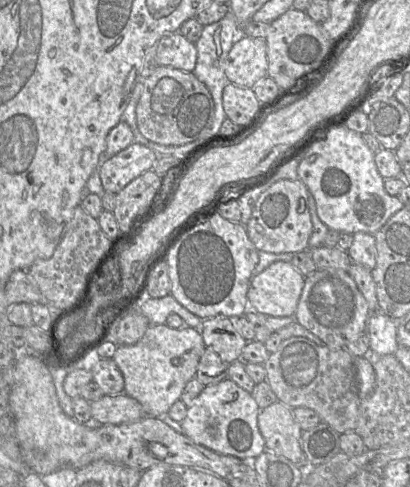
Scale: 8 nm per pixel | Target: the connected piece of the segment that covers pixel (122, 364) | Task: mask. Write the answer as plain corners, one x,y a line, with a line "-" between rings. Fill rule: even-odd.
151,325
137,343
118,345
113,360
123,375
124,393
141,404
145,416
159,417
168,413
188,381
196,376
205,348
200,329

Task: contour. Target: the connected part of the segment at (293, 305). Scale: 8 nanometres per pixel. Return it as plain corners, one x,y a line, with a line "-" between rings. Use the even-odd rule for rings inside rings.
276,261
252,277
248,308
263,316
294,316
304,284
305,276
291,262

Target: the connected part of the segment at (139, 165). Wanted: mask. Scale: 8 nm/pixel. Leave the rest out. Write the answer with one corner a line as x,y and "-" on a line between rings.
136,142
113,157
103,156
98,172
105,192
117,194
132,180
151,170
156,160
153,150

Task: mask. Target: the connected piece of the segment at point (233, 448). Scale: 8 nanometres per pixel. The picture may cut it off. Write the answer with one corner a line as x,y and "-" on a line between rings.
225,378
204,385
180,423
183,434
193,442
220,454
237,457
243,462
252,462
265,450
265,441
258,427
259,411
260,408
251,393
230,378

